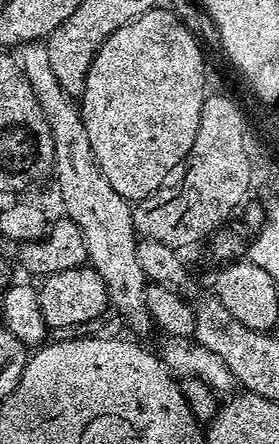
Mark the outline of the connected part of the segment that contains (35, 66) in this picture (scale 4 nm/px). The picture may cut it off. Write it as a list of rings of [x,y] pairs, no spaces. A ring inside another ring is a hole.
[[[27,41],[18,46],[17,60],[53,131],[53,181],[59,184],[59,197],[63,200],[62,212],[73,223],[77,223],[77,227],[81,227],[81,235],[85,235],[87,261],[90,268],[96,269],[101,275],[110,304],[119,308],[120,315],[137,332],[152,332],[153,322],[145,301],[149,282],[137,263],[137,234],[131,214],[132,202],[117,195],[117,191],[109,187],[109,179],[105,179],[93,155],[93,147],[89,144],[89,134],[85,131],[80,106],[76,98],[66,93],[61,83],[57,83],[57,75],[53,75],[53,67],[49,64],[46,44],[43,41]]]

